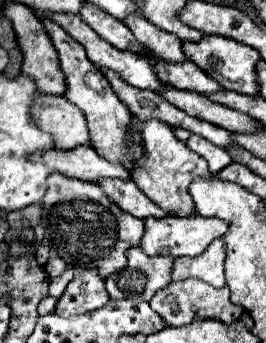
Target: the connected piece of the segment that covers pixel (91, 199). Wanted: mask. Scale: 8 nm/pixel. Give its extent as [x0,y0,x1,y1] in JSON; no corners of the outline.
[42,172,144,278]

